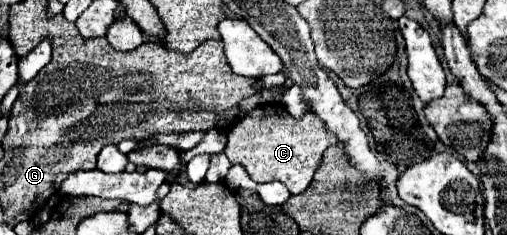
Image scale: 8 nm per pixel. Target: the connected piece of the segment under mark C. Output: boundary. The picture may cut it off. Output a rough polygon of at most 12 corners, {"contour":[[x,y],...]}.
{"contour":[[248,113],[224,153],[256,183],[310,185],[334,135],[312,113]]}

